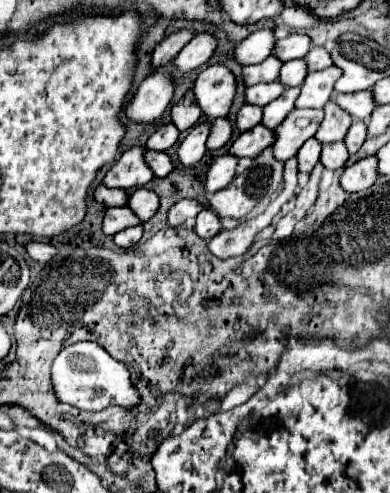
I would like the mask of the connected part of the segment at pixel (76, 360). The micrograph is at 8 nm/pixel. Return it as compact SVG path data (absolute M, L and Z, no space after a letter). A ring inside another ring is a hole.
M77 342L59 352L51 368L55 394L61 402L81 410L103 410L109 406L121 406L131 410L139 406L141 396L131 382L131 370L127 364L109 356L97 342Z

